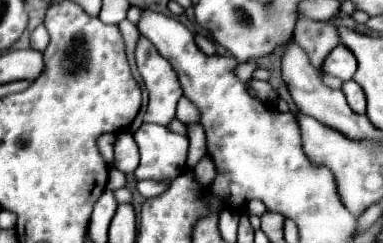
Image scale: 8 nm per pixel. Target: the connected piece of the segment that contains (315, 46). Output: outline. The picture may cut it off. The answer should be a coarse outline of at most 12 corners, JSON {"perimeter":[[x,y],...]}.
{"perimeter":[[297,17],[295,41],[321,69],[339,45],[331,23]]}

